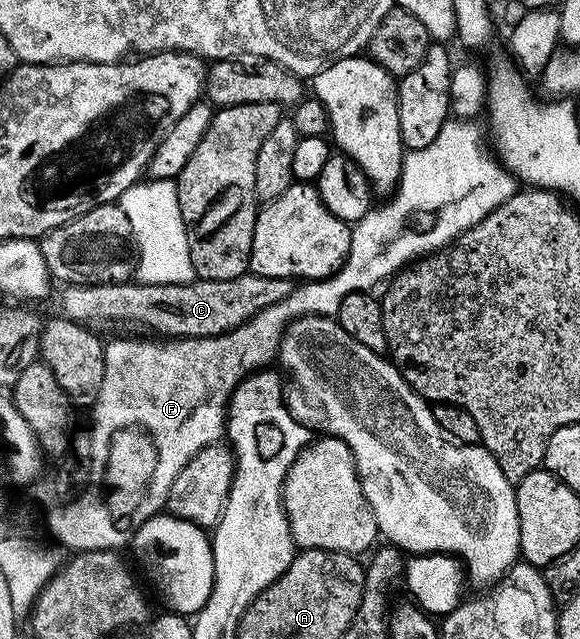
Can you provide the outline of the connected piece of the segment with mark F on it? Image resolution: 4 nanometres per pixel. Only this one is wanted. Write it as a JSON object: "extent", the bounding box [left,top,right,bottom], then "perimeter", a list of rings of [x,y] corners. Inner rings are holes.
{"extent":[49,119,517,552],"perimeter":[[[448,119],[441,127],[437,139],[433,139],[433,143],[429,143],[429,147],[421,147],[420,149],[412,149],[404,156],[403,170],[401,171],[401,179],[399,185],[395,188],[394,193],[390,194],[388,205],[372,208],[370,213],[366,213],[360,221],[354,222],[351,230],[351,254],[345,259],[345,263],[331,277],[323,277],[319,281],[303,281],[296,284],[293,292],[285,299],[281,299],[281,303],[273,303],[273,307],[265,307],[265,311],[257,311],[257,315],[253,319],[249,319],[241,327],[235,328],[231,332],[222,333],[219,336],[211,337],[191,337],[178,338],[170,341],[156,341],[157,343],[147,343],[145,341],[137,341],[135,339],[115,339],[107,341],[104,344],[103,354],[105,355],[105,376],[101,381],[101,389],[98,397],[91,406],[91,426],[89,432],[91,435],[91,475],[87,484],[87,488],[83,490],[76,498],[60,504],[59,508],[52,511],[49,517],[50,533],[63,545],[74,552],[83,552],[85,550],[118,550],[119,546],[127,544],[134,538],[136,530],[139,529],[141,523],[147,522],[151,517],[155,516],[165,506],[171,485],[175,481],[175,477],[179,475],[179,471],[187,465],[193,456],[203,448],[218,444],[226,434],[226,415],[227,405],[231,399],[232,391],[236,389],[244,378],[248,377],[254,371],[262,370],[270,361],[274,362],[279,356],[279,345],[283,341],[283,332],[294,323],[299,317],[335,317],[341,307],[341,299],[345,299],[345,295],[353,295],[364,291],[374,290],[378,281],[386,282],[395,276],[400,269],[404,268],[408,263],[414,262],[420,255],[430,255],[448,245],[461,236],[466,229],[471,229],[477,223],[481,223],[481,219],[485,219],[485,215],[492,213],[498,205],[503,205],[505,199],[509,199],[517,192],[517,181],[512,174],[503,168],[502,164],[490,152],[489,154],[483,150],[483,145],[466,129],[464,122],[459,119]]]}

